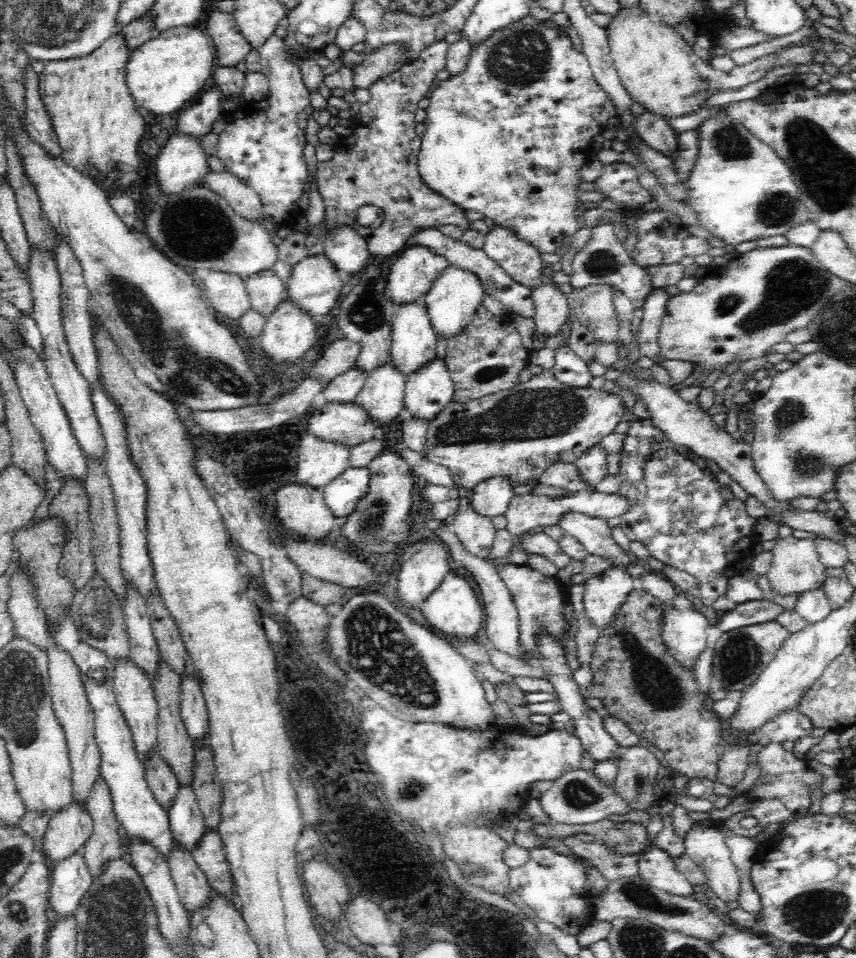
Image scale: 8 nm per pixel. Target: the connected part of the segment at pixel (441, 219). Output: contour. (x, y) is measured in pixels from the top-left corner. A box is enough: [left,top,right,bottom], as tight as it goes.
[316,40,470,260]

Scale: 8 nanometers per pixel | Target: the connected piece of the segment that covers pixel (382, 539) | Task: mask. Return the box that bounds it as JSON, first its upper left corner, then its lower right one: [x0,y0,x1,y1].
[341,450,417,552]

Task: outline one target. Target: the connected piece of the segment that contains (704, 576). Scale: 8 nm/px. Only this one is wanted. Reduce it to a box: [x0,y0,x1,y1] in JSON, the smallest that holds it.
[616,419,760,606]

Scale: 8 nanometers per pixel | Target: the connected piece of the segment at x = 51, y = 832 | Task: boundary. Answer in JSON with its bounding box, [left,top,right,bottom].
[42,798,93,867]

